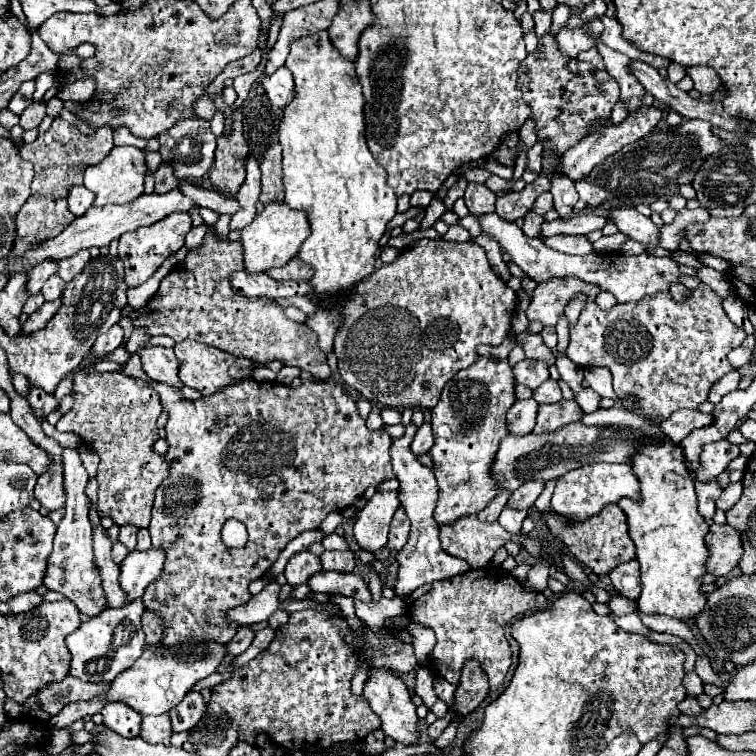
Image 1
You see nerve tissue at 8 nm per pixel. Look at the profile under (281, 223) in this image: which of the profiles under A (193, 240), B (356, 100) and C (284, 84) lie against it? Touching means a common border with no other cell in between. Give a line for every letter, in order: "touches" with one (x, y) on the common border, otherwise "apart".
A: apart
B: touches (308, 223)
C: apart

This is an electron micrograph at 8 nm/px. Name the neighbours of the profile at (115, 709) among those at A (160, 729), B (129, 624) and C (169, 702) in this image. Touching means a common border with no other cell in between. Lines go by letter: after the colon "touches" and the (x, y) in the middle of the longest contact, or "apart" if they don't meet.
A: touches (140, 723)
B: apart
C: touches (123, 703)

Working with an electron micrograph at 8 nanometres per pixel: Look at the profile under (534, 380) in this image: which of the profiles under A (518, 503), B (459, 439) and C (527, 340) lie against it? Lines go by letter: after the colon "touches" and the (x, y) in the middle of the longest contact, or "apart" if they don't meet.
A: apart
B: touches (513, 375)
C: touches (536, 359)

